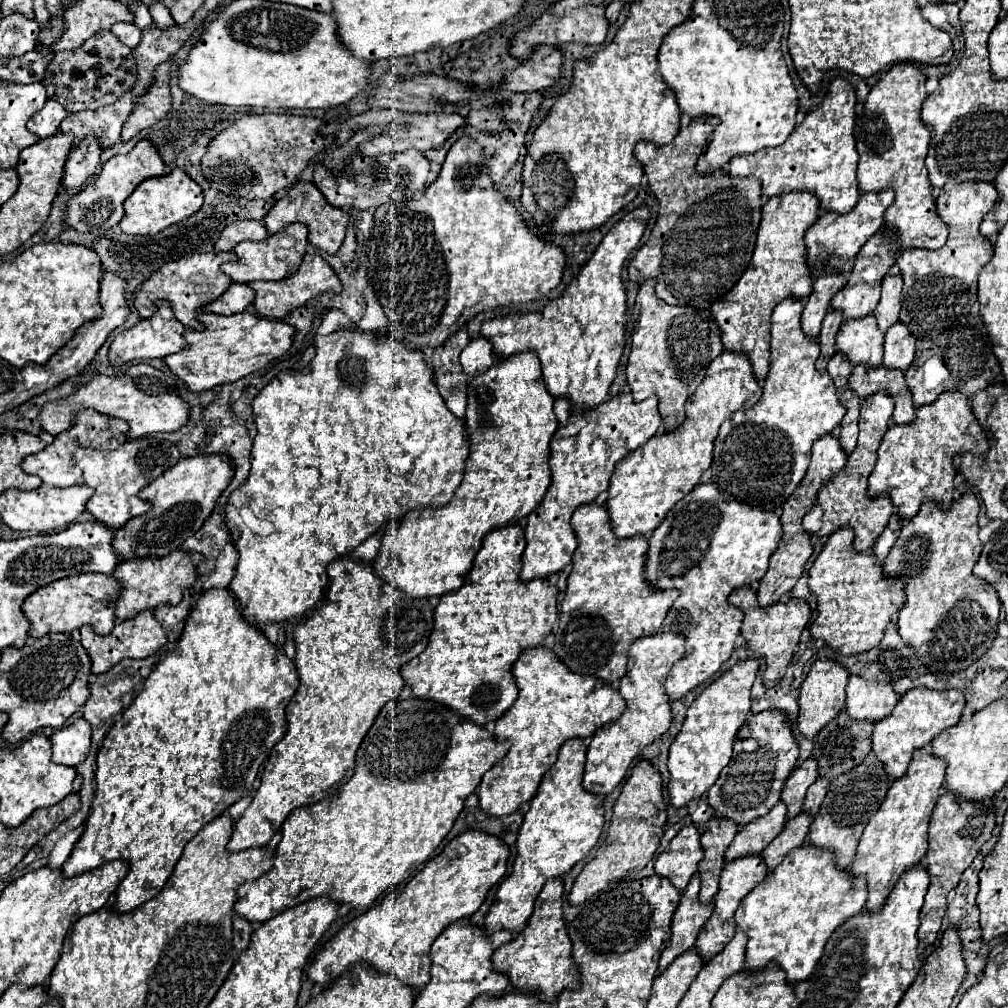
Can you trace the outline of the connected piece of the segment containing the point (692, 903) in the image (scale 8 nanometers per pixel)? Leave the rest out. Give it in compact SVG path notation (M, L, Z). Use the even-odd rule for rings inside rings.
M695 874L683 892L679 908L675 910L671 922L671 942L661 954L659 972L663 972L681 952L685 952L695 944L701 926L707 922L707 918L713 912L713 902L709 904L699 902L699 886L701 886L701 878Z

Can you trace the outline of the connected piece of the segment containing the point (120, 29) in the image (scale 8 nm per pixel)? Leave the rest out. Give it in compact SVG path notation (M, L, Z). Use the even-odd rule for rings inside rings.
M115 24L113 28L111 28L111 32L123 42L123 44L127 44L129 48L135 48L137 44L139 44L139 40L141 40L141 30L135 26L135 24Z

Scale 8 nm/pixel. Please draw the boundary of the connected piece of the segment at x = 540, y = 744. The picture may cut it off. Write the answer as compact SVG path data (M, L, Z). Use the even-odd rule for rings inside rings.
M545 646L525 650L513 666L513 676L519 688L519 696L513 706L495 722L495 738L499 742L509 740L511 748L505 758L499 760L499 764L485 772L479 784L479 804L483 812L491 816L511 814L523 802L529 802L535 796L541 778L555 764L557 752L565 740L593 736L597 728L617 720L625 710L625 700L617 688L613 688L611 684L601 684L601 680L597 680L595 676L575 676L573 672L569 672L569 668L565 668L565 664L561 664L561 660L557 660L557 654Z

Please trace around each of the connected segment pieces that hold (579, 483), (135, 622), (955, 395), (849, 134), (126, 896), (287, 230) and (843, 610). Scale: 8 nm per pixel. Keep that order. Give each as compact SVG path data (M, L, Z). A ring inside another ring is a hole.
M617 394L605 402L601 402L595 408L589 408L589 412L571 412L569 422L565 426L561 426L553 440L551 440L551 486L543 498L543 502L539 504L537 510L533 510L527 516L525 522L525 538L527 538L527 548L523 552L523 570L521 570L521 578L523 580L533 580L533 578L547 578L553 572L563 570L571 558L573 552L577 548L577 536L571 528L571 516L573 512L581 506L581 504L589 504L593 502L601 492L605 492L609 488L609 480L613 476L615 464L625 458L627 454L631 454L635 448L643 446L651 436L657 434L657 430L661 428L661 414L657 410L657 398L651 396L643 402L635 402L631 394Z
M149 610L141 612L141 616L135 616L131 620L117 622L109 636L93 634L93 628L89 628L89 626L83 626L79 632L81 632L81 644L87 648L87 654L91 658L93 674L103 674L103 672L111 670L123 658L147 658L147 656L155 654L167 642L165 630L161 628L161 624L153 618L153 614Z
M957 390L943 392L933 404L921 406L909 424L891 424L879 446L879 460L869 476L869 496L887 492L901 518L911 520L925 498L933 498L941 508L953 502L953 478L957 470L953 458L959 452L985 454L989 440L973 416L969 398Z
M837 76L831 80L823 102L811 110L801 124L795 126L793 136L781 148L763 148L747 156L729 160L729 174L733 178L755 176L763 182L763 196L781 196L783 192L809 190L819 196L821 208L827 212L849 212L859 200L857 188L857 162L853 126L855 126L855 88L849 80Z
M227 588L205 590L199 596L195 608L189 612L185 630L183 630L181 638L177 640L177 646L171 652L167 652L167 656L157 664L157 668L145 680L141 692L123 710L123 716L113 724L113 728L105 736L103 746L101 746L101 750L97 754L97 770L95 770L97 792L95 792L95 800L93 800L93 806L91 806L91 816L85 822L85 832L83 832L81 840L75 844L71 856L63 864L63 874L65 876L79 876L79 874L83 874L87 870L93 870L97 866L103 866L103 864L107 864L111 860L127 860L129 862L129 874L125 876L125 880L117 888L117 900L115 900L113 908L117 908L117 912L129 912L129 910L145 904L149 898L155 898L163 890L167 878L171 876L177 860L183 854L185 844L205 824L209 824L213 818L221 816L231 804L235 804L239 798L251 794L251 788L253 788L253 782L257 778L257 772L265 764L265 760L269 758L269 750L283 738L283 734L287 730L285 708L291 702L293 694L297 692L297 686L299 686L299 676L297 676L293 660L277 644L271 644L267 640L267 636L259 628L255 628L255 626L251 626L251 624L247 624L243 620L241 610L237 608L235 598L231 596L231 592Z
M287 224L281 232L271 234L267 240L237 244L235 246L237 260L221 264L221 270L233 282L243 282L243 284L249 280L283 280L285 276L291 276L299 268L305 252L307 252L307 228L305 228L305 224Z
M841 526L841 530L829 536L809 570L809 588L819 602L819 614L809 632L815 640L823 640L831 648L837 648L843 656L875 648L893 614L903 606L903 586L885 578L887 574L875 554L855 552L853 538L855 532L849 526Z

